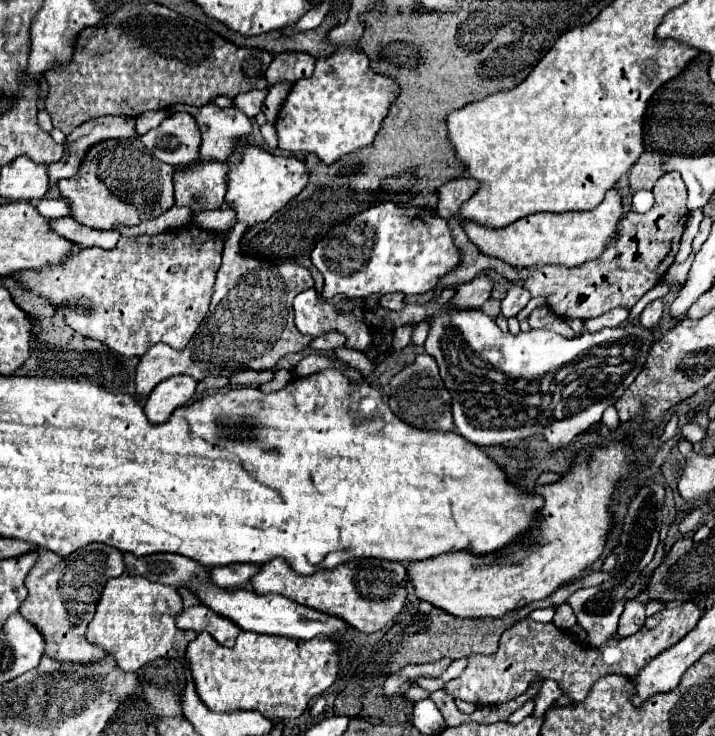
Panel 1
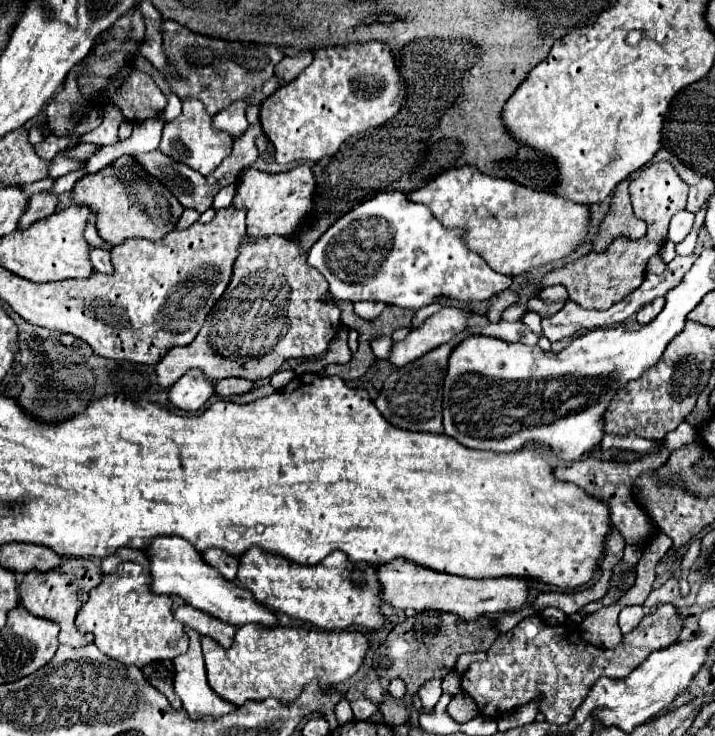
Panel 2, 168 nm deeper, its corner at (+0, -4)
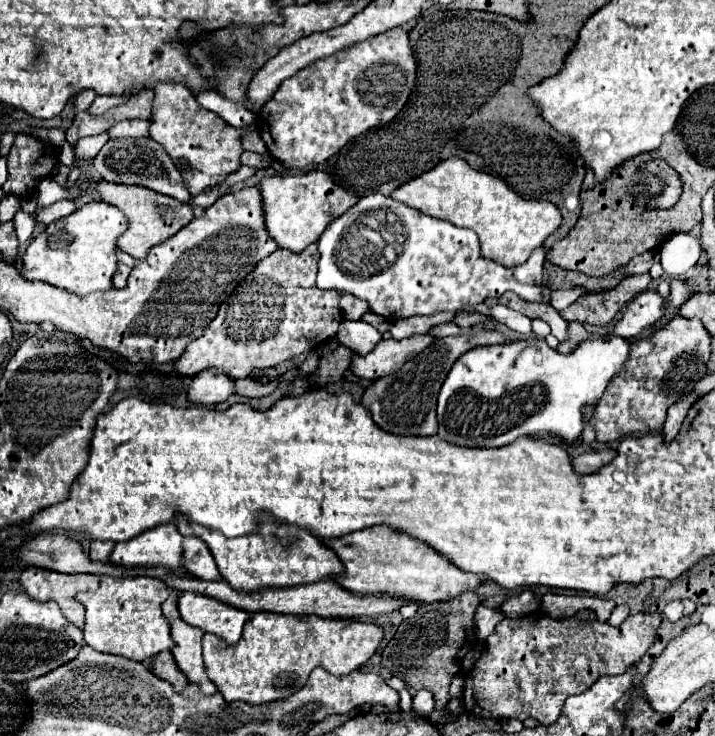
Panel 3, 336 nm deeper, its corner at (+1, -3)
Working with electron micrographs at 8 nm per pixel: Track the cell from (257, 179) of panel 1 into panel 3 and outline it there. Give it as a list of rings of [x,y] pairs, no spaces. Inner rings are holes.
[[[320,170],[294,176],[276,174],[264,178],[260,182],[260,190],[264,202],[264,218],[270,236],[278,242],[280,248],[288,248],[292,252],[300,252],[308,244],[320,240],[324,228],[328,228],[328,224],[336,220],[336,216],[342,216],[348,208],[352,208],[352,204],[356,204],[356,200],[360,200],[360,196],[344,192],[344,188],[332,182],[330,174]]]

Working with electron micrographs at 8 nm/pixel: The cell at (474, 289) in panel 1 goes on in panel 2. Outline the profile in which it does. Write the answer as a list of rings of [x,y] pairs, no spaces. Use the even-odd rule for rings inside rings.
[[[443,307],[417,329],[411,329],[411,333],[393,345],[393,355],[389,361],[397,367],[407,365],[409,361],[415,361],[423,357],[425,353],[437,349],[437,345],[443,345],[445,341],[451,341],[467,327],[467,321],[471,317],[471,311],[457,309],[457,307]]]

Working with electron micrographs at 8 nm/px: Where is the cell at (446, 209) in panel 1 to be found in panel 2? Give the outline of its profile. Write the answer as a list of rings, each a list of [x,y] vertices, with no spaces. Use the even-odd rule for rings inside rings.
[[[473,165],[449,169],[407,197],[427,205],[435,219],[447,229],[461,229],[465,245],[481,255],[493,271],[509,277],[519,277],[529,269],[567,259],[589,235],[591,213],[587,205],[527,189],[509,179],[477,173]]]

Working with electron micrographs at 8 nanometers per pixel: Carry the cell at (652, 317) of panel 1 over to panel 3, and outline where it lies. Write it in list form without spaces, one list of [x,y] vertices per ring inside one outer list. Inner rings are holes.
[[[648,288],[640,292],[626,308],[620,322],[610,330],[614,336],[638,338],[644,330],[648,330],[656,320],[660,320],[664,312],[666,300],[654,290]]]

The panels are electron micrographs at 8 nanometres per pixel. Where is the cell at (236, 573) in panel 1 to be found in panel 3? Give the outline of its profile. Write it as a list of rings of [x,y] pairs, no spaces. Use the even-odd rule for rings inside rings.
[[[194,536],[184,538],[184,564],[188,564],[188,572],[192,572],[192,576],[202,580],[220,580],[220,572],[208,546]]]

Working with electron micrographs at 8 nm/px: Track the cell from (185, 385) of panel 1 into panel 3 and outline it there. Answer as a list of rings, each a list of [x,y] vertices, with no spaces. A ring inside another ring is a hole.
[[[208,368],[194,376],[188,398],[194,404],[210,406],[228,400],[228,396],[232,396],[234,392],[234,380],[226,372],[220,372],[220,368]]]

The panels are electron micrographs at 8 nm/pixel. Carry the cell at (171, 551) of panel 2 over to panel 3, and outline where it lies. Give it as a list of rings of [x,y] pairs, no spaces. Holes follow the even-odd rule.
[[[174,524],[150,528],[128,544],[114,544],[112,562],[122,566],[166,566],[172,572],[188,574],[182,568],[182,536]]]

